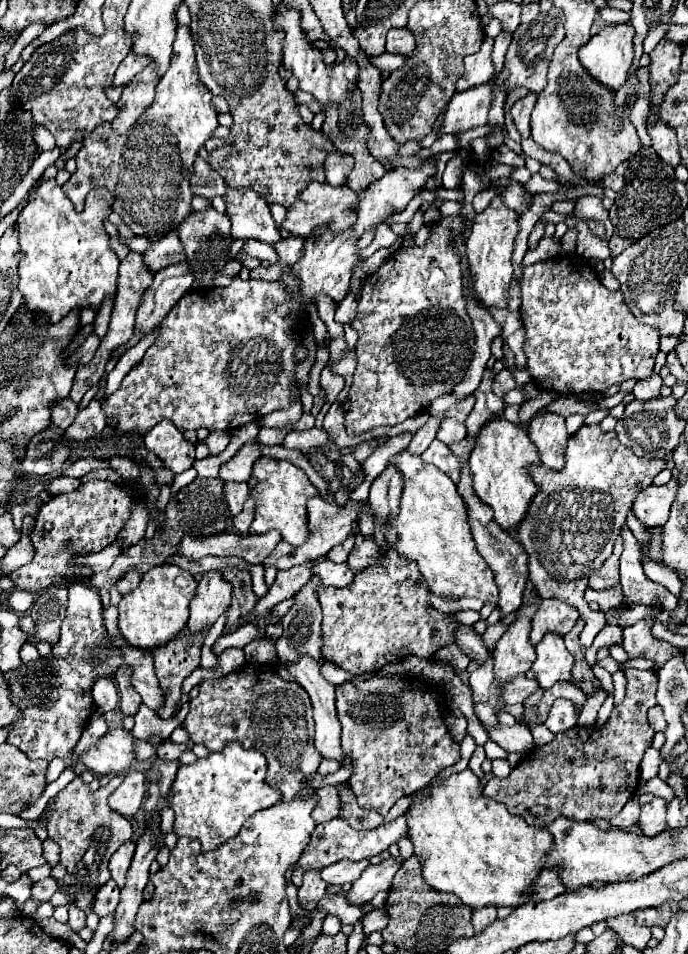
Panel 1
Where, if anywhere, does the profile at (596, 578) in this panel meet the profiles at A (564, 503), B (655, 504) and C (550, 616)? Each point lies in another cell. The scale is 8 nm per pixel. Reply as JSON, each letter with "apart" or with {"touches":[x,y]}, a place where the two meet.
{"A":{"touches":[603,562]},"B":"apart","C":"apart"}

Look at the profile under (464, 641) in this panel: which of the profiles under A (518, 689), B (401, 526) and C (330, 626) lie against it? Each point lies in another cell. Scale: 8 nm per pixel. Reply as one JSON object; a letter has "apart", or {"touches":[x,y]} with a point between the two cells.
{"A":"apart","B":"apart","C":{"touches":[455,632]}}

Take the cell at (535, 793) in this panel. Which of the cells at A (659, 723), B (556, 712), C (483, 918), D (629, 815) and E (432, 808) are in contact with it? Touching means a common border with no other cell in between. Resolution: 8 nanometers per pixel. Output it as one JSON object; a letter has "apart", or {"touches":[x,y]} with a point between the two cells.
{"A":{"touches":[647,719]},"B":{"touches":[566,730]},"C":"apart","D":{"touches":[623,806]},"E":{"touches":[510,812]}}

